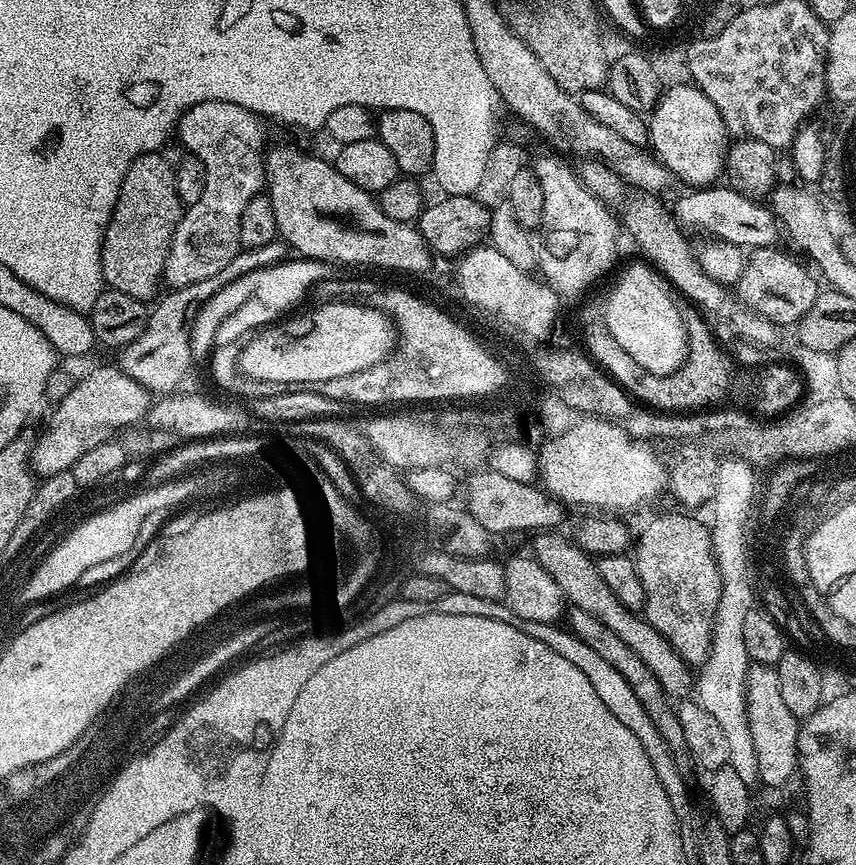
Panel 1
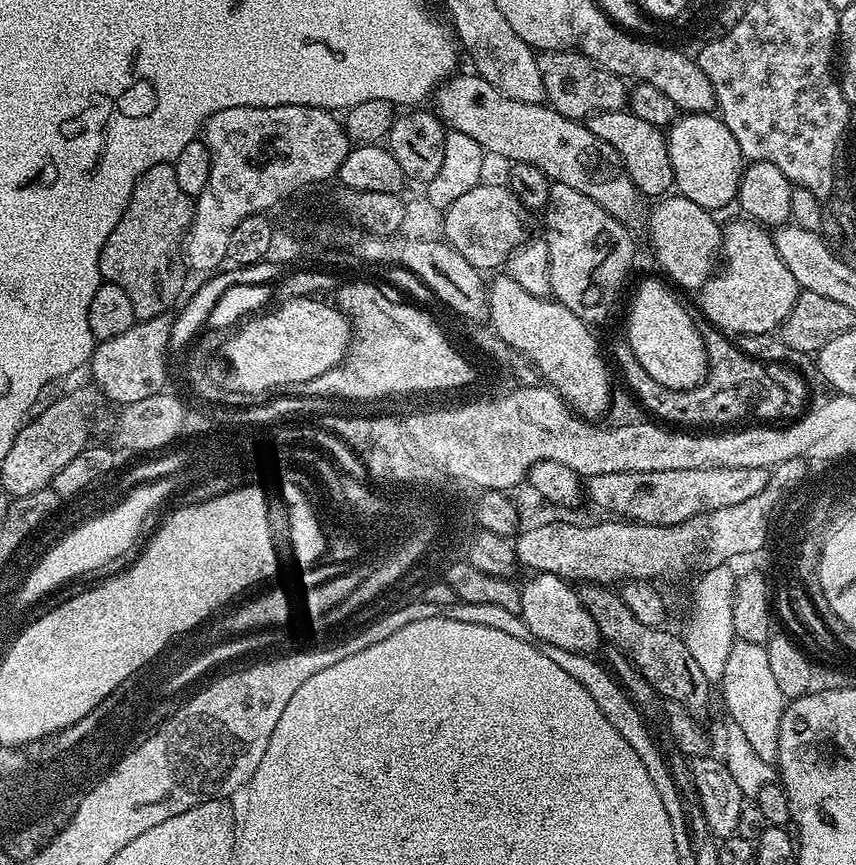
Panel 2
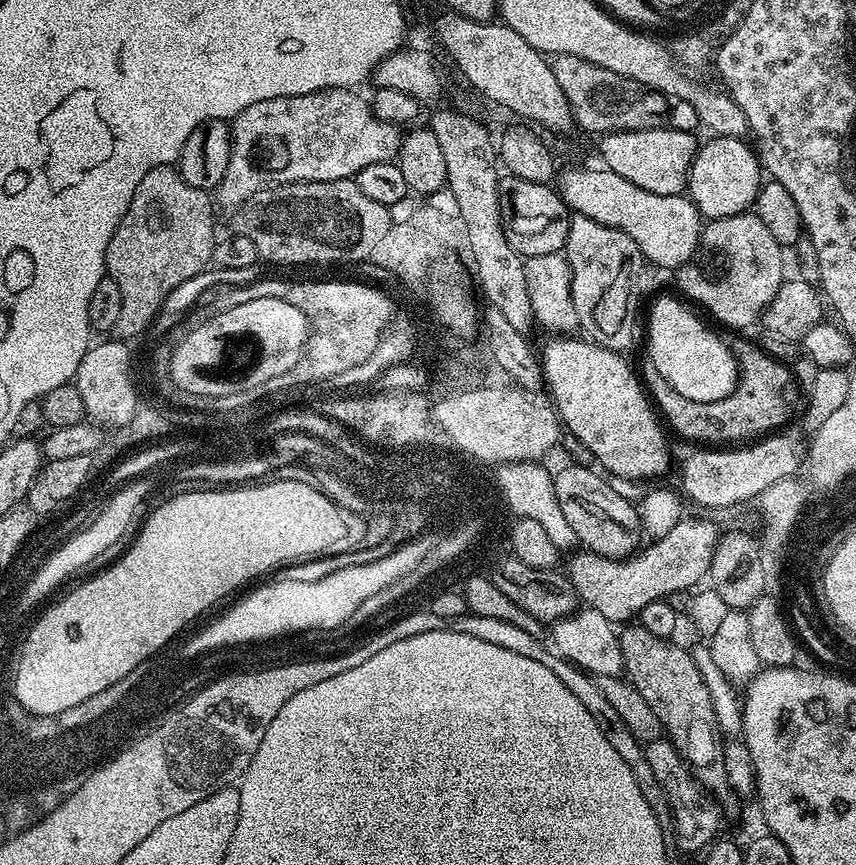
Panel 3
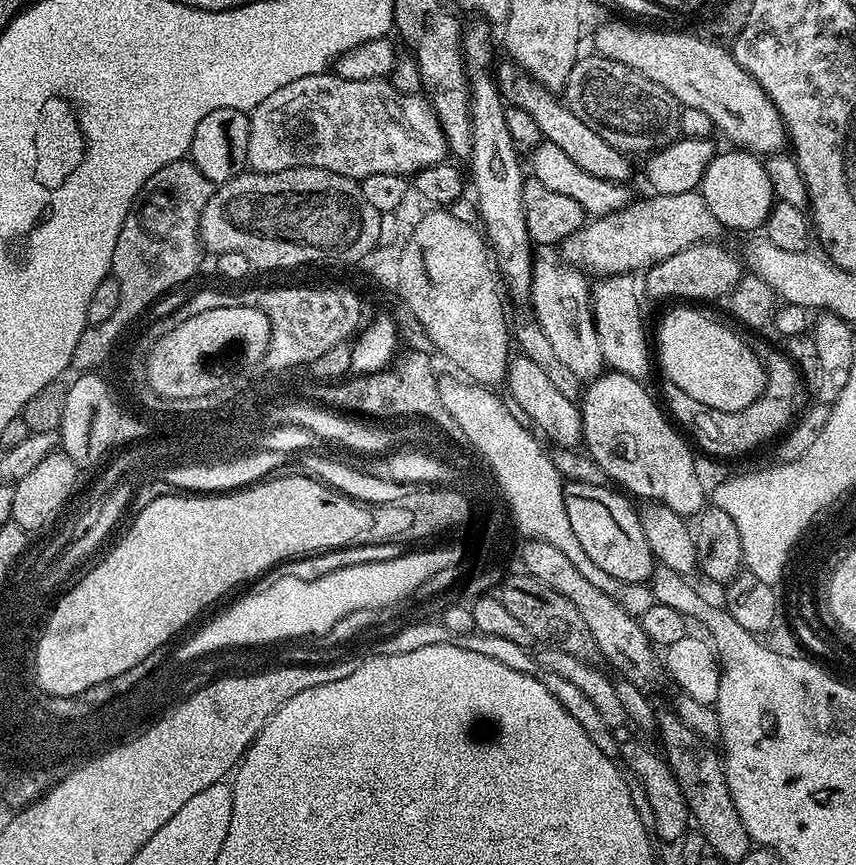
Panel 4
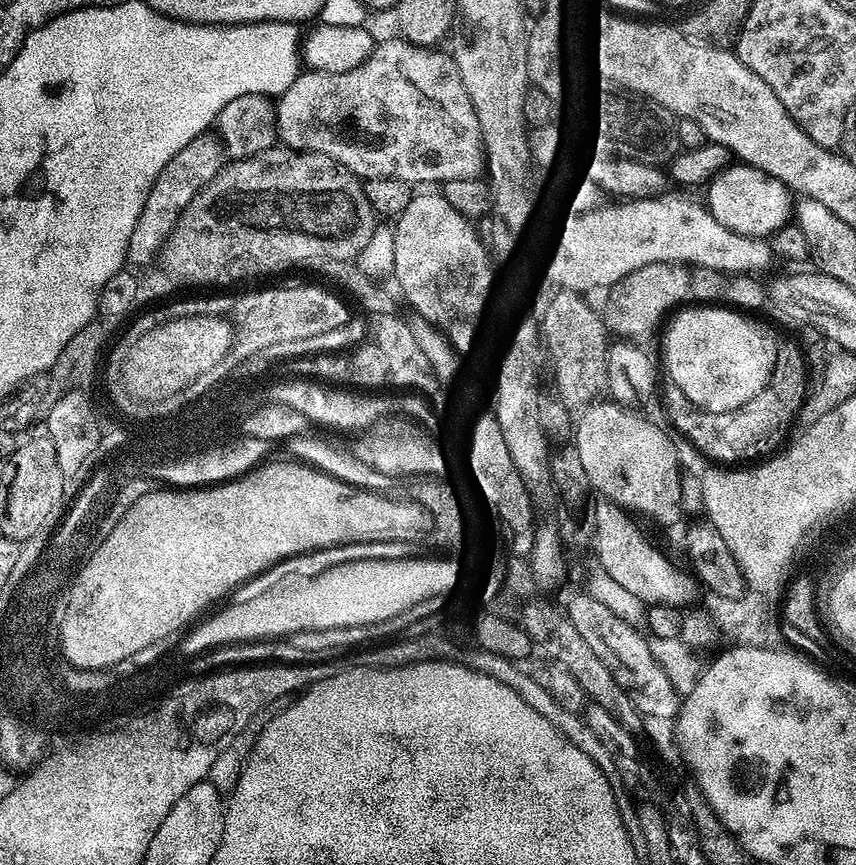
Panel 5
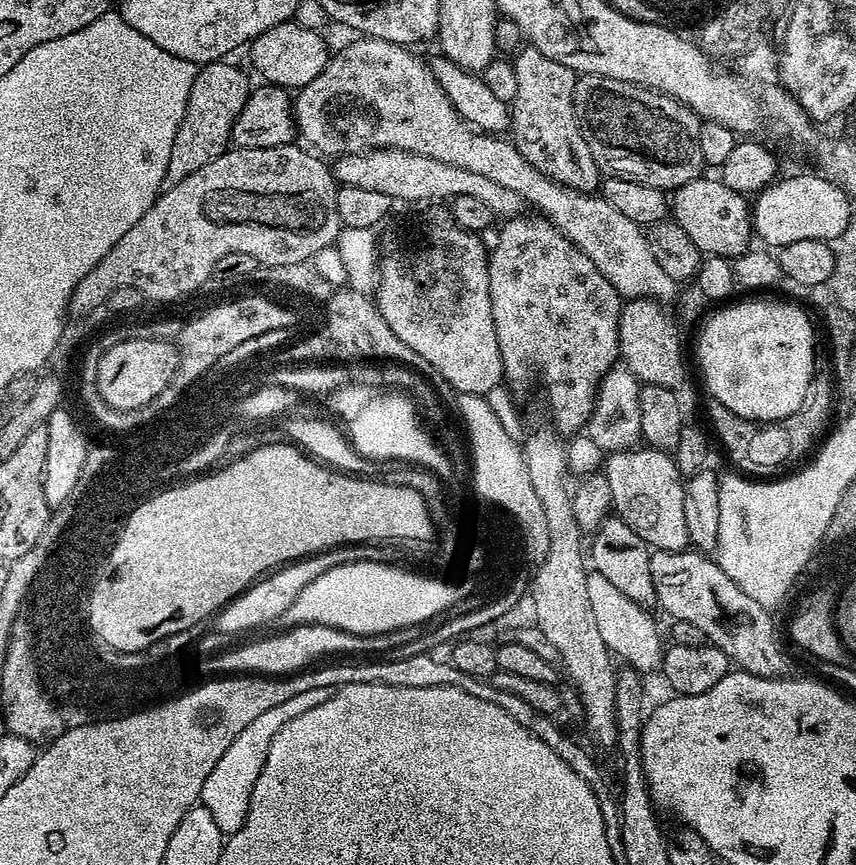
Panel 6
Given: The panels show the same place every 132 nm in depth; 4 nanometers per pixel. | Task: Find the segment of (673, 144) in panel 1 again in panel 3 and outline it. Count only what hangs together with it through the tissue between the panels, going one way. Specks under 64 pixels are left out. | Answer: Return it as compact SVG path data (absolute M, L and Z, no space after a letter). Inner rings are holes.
M717 136L709 139L709 144L701 143L696 149L686 192L701 217L708 220L749 211L755 205L762 183L762 165L755 151L749 145L747 148L742 141L735 140L734 136Z

